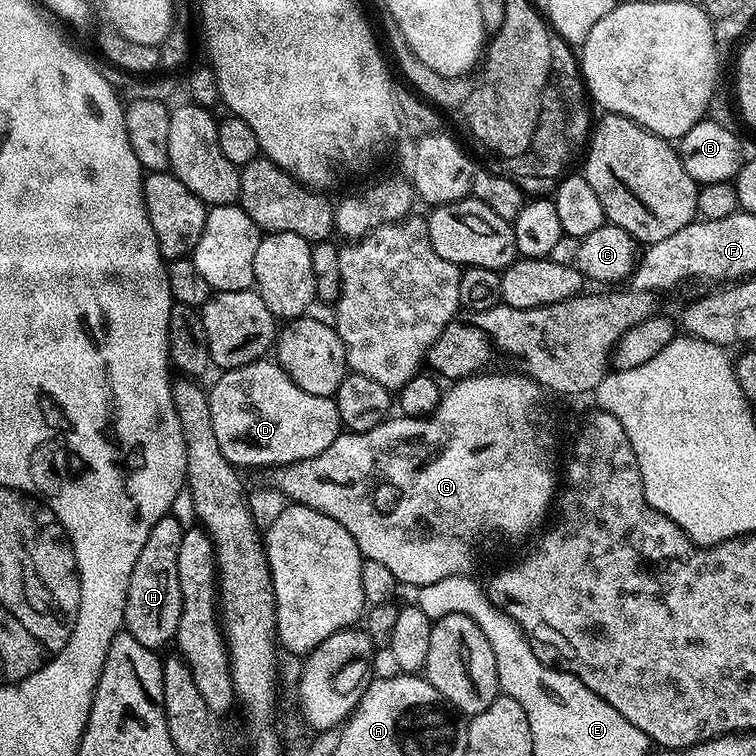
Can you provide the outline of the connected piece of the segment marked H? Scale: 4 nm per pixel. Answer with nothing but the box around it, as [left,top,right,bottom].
[124,514,186,650]

